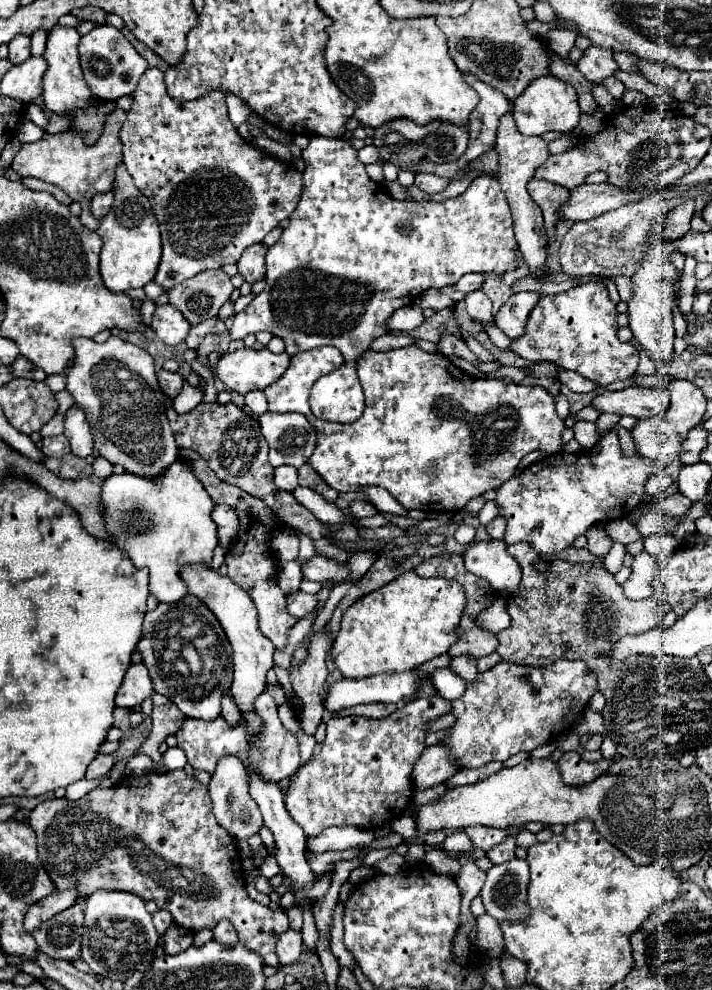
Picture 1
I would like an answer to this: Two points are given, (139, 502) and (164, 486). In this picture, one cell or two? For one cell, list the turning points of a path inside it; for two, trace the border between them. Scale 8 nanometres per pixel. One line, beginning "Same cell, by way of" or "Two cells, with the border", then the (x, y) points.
Same cell, by way of (160, 496)

